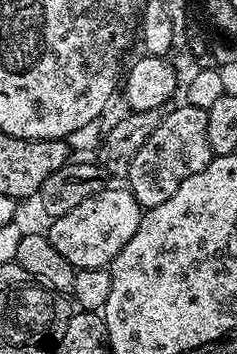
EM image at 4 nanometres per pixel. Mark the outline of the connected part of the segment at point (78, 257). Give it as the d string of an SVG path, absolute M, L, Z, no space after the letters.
M107 188L84 200L80 208L72 208L72 212L53 219L49 223L48 237L52 248L56 248L56 252L60 252L60 256L64 256L64 260L77 269L109 267L120 248L124 248L124 244L136 236L143 213L143 207L138 205L129 189Z

